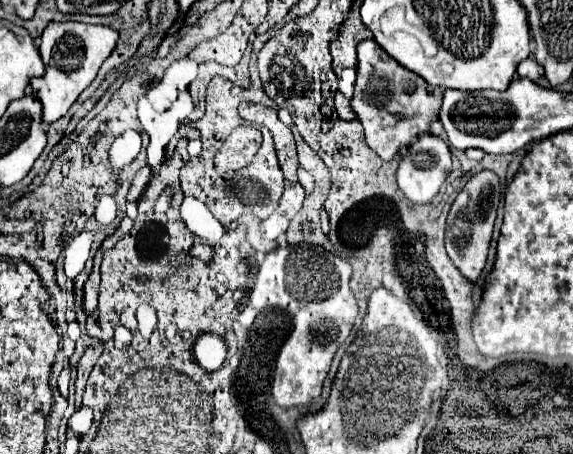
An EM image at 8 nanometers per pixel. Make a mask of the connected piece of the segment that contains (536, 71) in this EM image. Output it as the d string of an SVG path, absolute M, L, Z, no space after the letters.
M535 58L523 60L523 62L519 64L517 72L519 72L521 78L529 78L529 80L533 80L533 82L537 82L537 80L543 76L543 68L541 68L541 64L535 62Z

